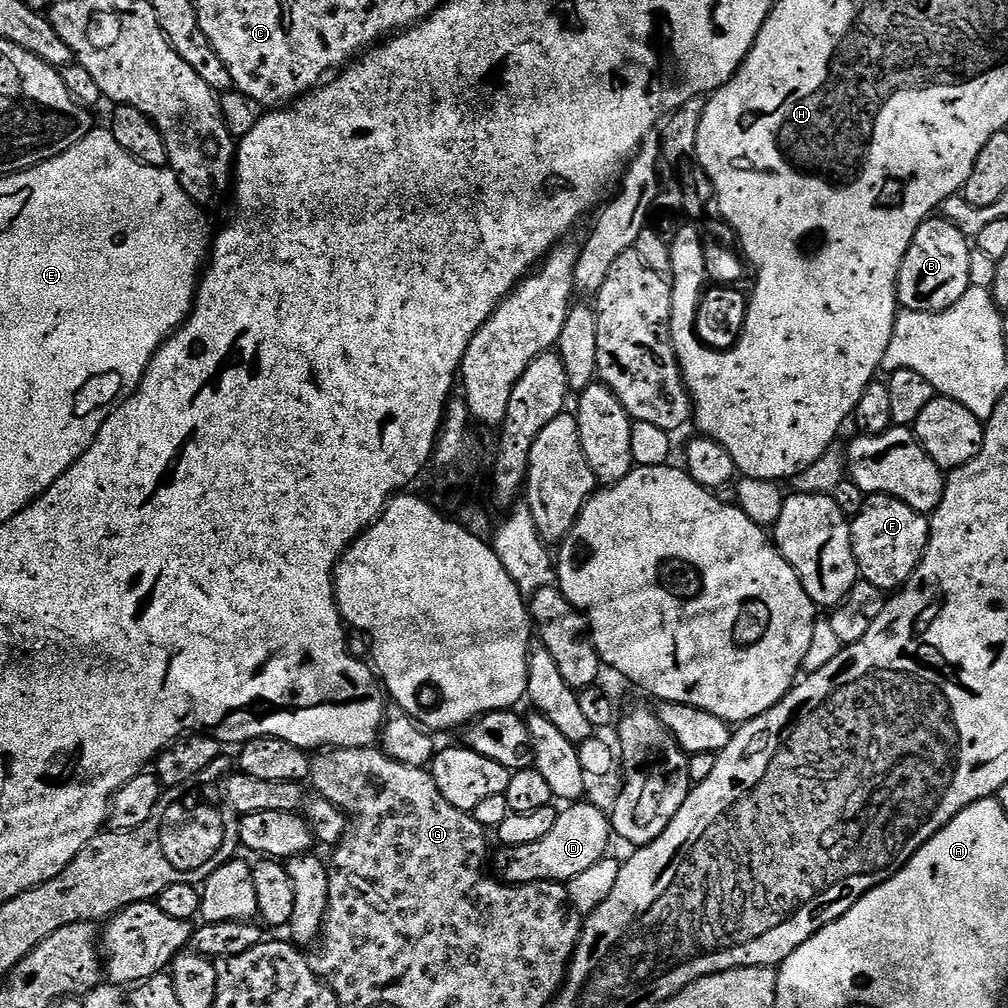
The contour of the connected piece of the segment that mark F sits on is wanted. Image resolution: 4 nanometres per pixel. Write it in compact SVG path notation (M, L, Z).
M869 495L860 513L851 517L852 549L859 579L878 586L886 594L904 587L914 574L918 562L928 545L929 517L915 512L906 502L893 496Z

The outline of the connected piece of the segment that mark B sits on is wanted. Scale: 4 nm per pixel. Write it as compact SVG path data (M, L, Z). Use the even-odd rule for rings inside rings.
M929 218L918 226L910 250L902 258L902 266L896 283L896 299L905 312L941 312L966 290L972 287L970 282L970 254L973 245L969 237L962 234L951 222L943 218Z

